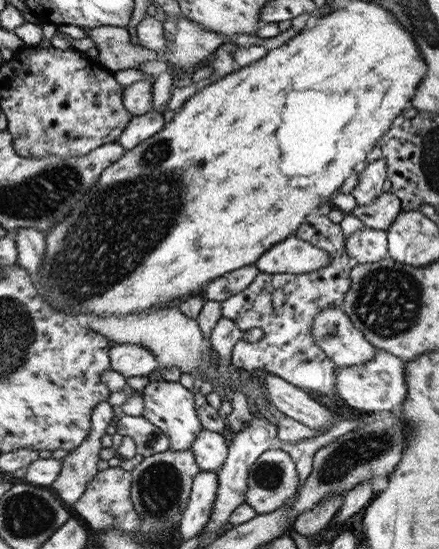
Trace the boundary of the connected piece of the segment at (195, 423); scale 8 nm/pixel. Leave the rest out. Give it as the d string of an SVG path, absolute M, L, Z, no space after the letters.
M153 381L144 386L140 391L143 400L142 416L156 426L158 430L162 430L168 438L168 450L172 452L180 452L180 450L188 450L194 442L194 438L203 428L196 417L194 408L194 397L192 392L184 388L178 381Z

